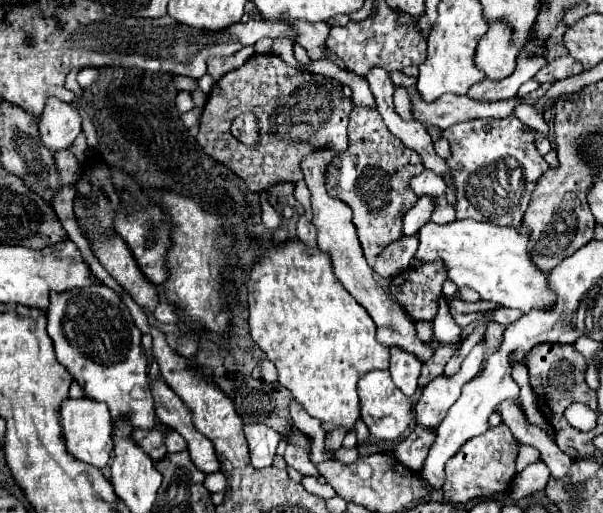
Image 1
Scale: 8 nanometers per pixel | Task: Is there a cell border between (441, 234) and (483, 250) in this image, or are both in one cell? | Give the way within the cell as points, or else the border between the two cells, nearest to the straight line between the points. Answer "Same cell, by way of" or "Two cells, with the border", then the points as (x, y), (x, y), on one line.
Same cell, by way of (480, 245)

